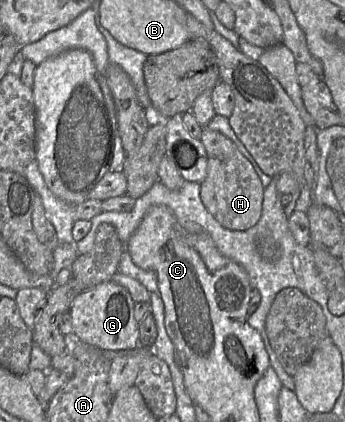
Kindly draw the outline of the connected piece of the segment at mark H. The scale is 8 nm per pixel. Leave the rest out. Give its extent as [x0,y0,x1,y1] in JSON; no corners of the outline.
[200,127,264,231]

